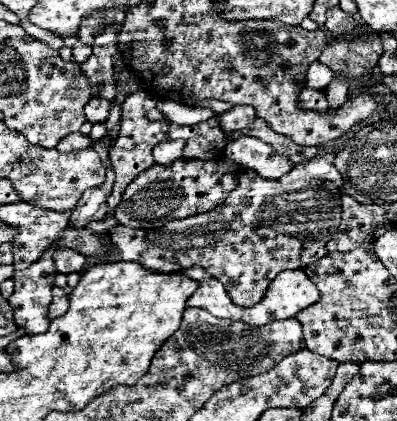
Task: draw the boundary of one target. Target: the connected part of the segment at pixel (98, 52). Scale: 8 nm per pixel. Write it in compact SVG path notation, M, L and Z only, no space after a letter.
M106 26L92 42L92 46L94 46L92 56L82 64L84 74L88 76L88 80L92 80L92 86L100 88L98 96L106 98L106 100L114 100L114 96L116 96L112 64L118 56L118 48L116 48L114 40L116 40L114 26Z

